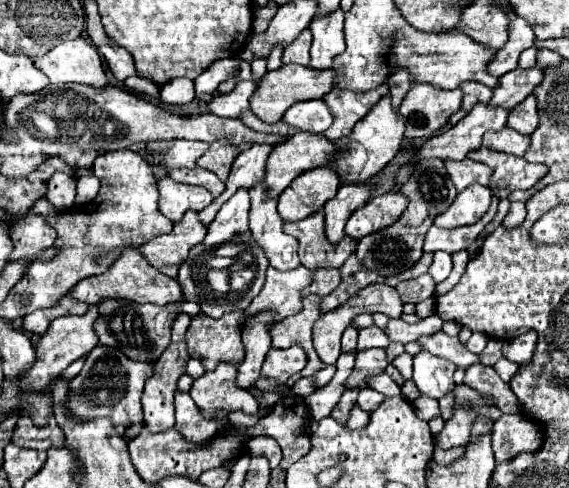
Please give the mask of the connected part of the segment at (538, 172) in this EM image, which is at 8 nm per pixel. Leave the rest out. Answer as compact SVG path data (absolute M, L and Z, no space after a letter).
M478 148L468 154L468 158L478 160L494 170L490 190L498 198L508 198L512 190L528 190L532 188L546 172L546 164L532 164L526 158L488 150L488 148Z

